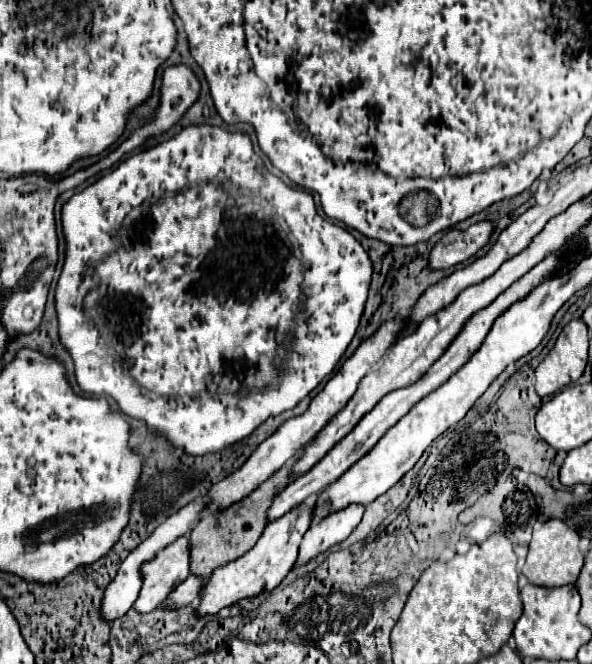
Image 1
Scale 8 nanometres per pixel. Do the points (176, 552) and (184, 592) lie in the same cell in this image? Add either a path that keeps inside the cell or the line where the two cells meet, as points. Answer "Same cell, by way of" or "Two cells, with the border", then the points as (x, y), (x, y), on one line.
Two cells, with the border (161, 607), (164, 598), (170, 593), (170, 590), (175, 589), (180, 582), (185, 581), (190, 576)

